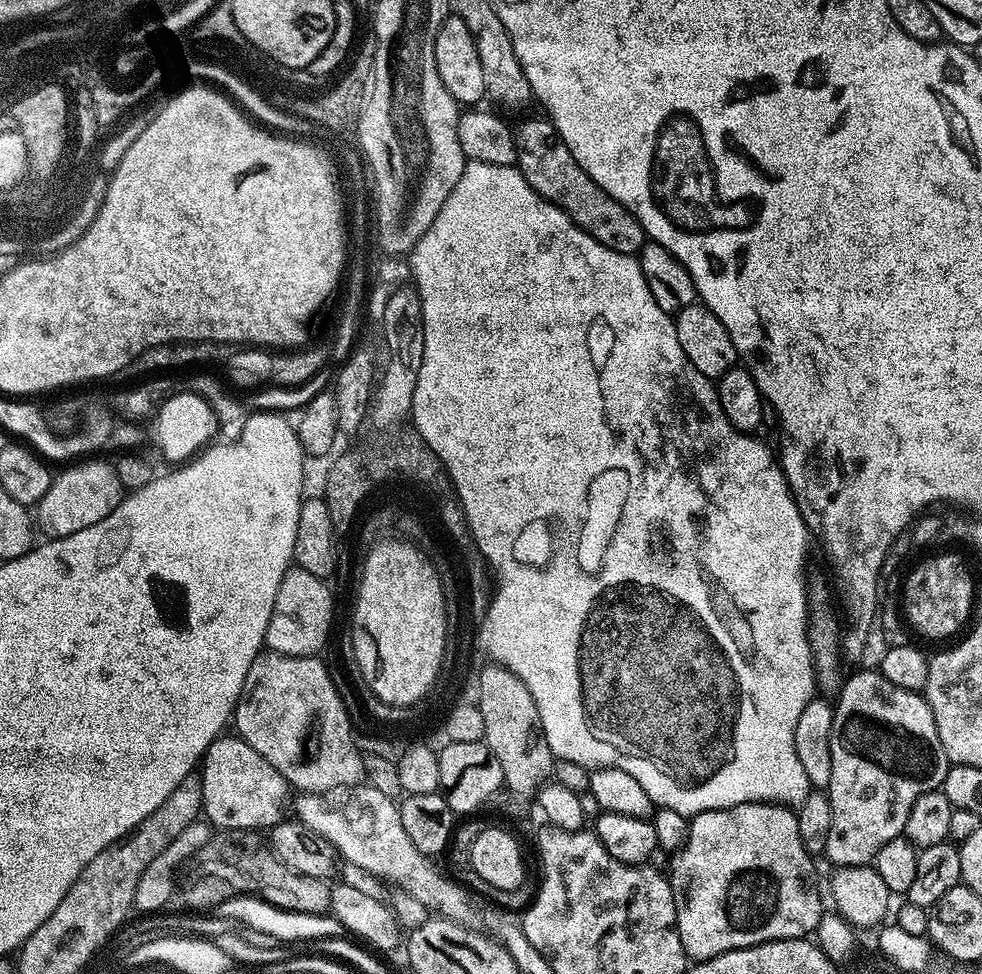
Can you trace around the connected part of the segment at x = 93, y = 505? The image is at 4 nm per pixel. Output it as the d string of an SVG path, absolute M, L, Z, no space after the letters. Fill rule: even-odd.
M88 458L83 462L73 463L64 473L57 475L52 481L50 490L40 500L38 511L44 528L53 537L78 534L78 530L86 530L86 526L94 526L94 522L102 522L120 505L122 489L115 467L104 460Z

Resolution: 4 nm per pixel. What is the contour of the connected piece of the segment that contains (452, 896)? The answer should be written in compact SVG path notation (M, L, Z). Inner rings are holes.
M356 786L337 792L340 793L334 796L301 791L297 795L295 819L331 842L347 863L362 866L362 870L385 881L392 880L393 885L418 898L429 913L457 922L469 919L465 889L455 879L452 881L440 876L439 870L432 865L435 863L423 856L414 842L410 842L395 799L386 797L371 786Z

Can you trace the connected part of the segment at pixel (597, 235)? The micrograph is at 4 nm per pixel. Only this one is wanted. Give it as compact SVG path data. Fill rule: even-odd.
M528 120L514 132L516 138L516 164L530 182L533 193L541 201L558 206L583 232L590 234L602 246L610 246L610 250L618 250L627 256L636 256L646 243L644 227L638 222L622 202L610 198L578 162L574 162L574 154L562 142L558 130L551 120Z

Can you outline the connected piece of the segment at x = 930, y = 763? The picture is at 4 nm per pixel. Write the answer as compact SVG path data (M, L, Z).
M879 670L854 673L845 682L840 697L835 698L830 755L833 765L826 791L834 822L830 822L823 855L828 856L833 866L841 868L871 865L878 850L904 832L914 802L920 795L939 789L950 767L927 700L919 692L896 686Z

